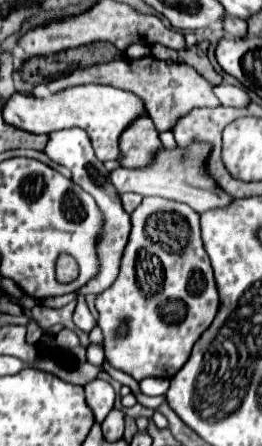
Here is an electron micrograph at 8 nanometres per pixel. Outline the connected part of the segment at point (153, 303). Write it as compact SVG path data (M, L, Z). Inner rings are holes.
M144 197L142 203L132 213L132 231L130 241L124 249L120 275L114 285L96 297L96 309L100 313L98 325L104 333L104 349L106 361L136 381L144 377L174 377L180 367L188 361L192 345L200 339L200 335L210 327L218 313L220 297L216 289L216 281L212 275L208 253L204 251L204 243L200 237L200 215L186 203L162 199L162 197ZM120 321L128 321L128 335L116 337L116 329Z

